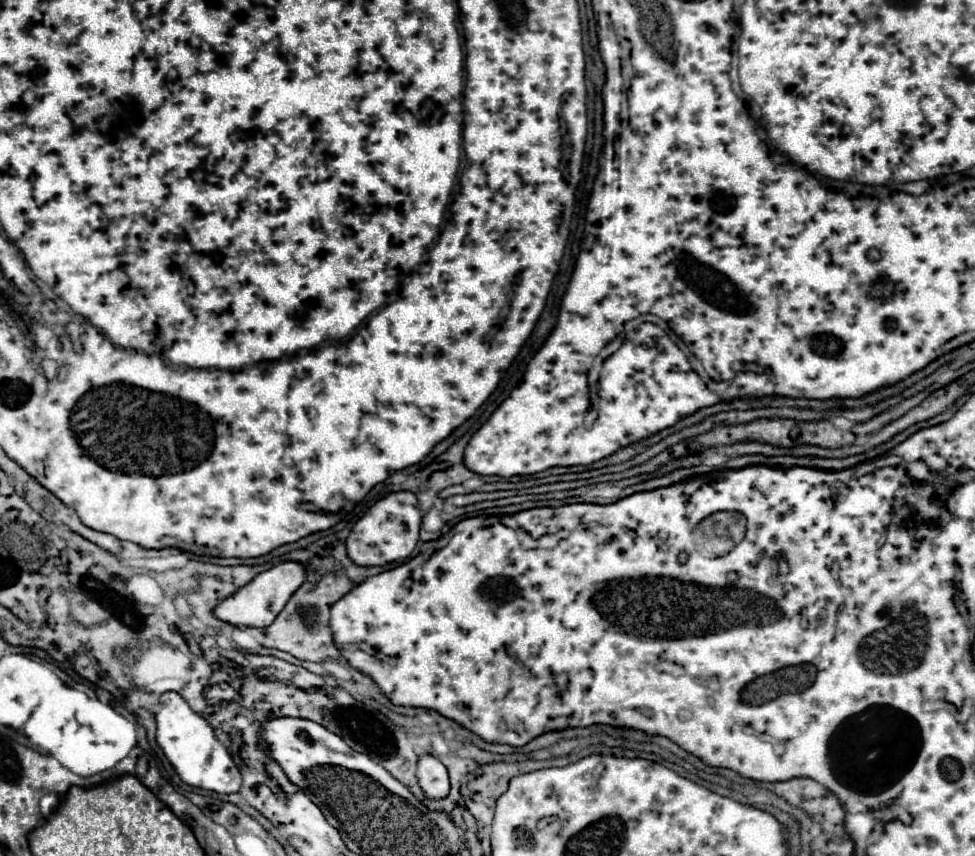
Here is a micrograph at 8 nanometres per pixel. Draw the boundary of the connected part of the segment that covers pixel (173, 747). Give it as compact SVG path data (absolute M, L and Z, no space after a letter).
M167 691L161 695L161 707L155 715L157 719L157 743L165 751L167 759L179 773L179 777L201 789L209 789L215 793L237 793L241 787L241 773L233 763L225 745L215 737L213 727L197 715L189 703L175 691Z

